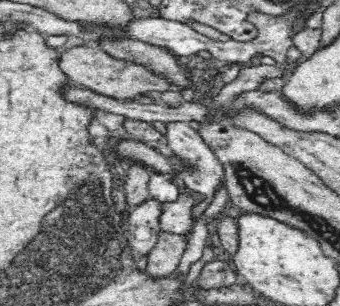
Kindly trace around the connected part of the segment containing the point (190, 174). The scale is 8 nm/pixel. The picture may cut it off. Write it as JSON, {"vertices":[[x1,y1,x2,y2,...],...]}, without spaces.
{"vertices":[[168,122,165,126,167,130,164,136,168,142,168,147,172,149,175,158,185,161,184,169,179,172,178,177,185,184,186,189,192,189,192,191,206,195,203,201,192,207,190,216,192,216,194,225,213,201,216,186,225,177,225,169,214,152,204,143,202,136,188,126,188,122]]}

